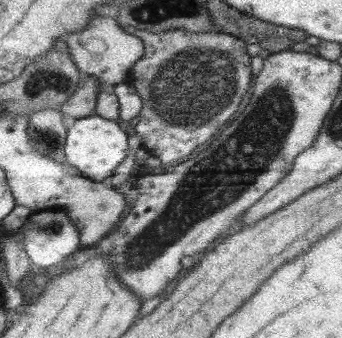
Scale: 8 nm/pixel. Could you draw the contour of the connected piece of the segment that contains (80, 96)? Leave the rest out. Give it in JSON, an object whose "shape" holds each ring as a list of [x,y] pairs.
{"shape":[[[81,74],[76,91],[66,102],[61,102],[60,111],[74,119],[94,114],[100,89],[102,89],[100,81],[96,81],[92,75]]]}

